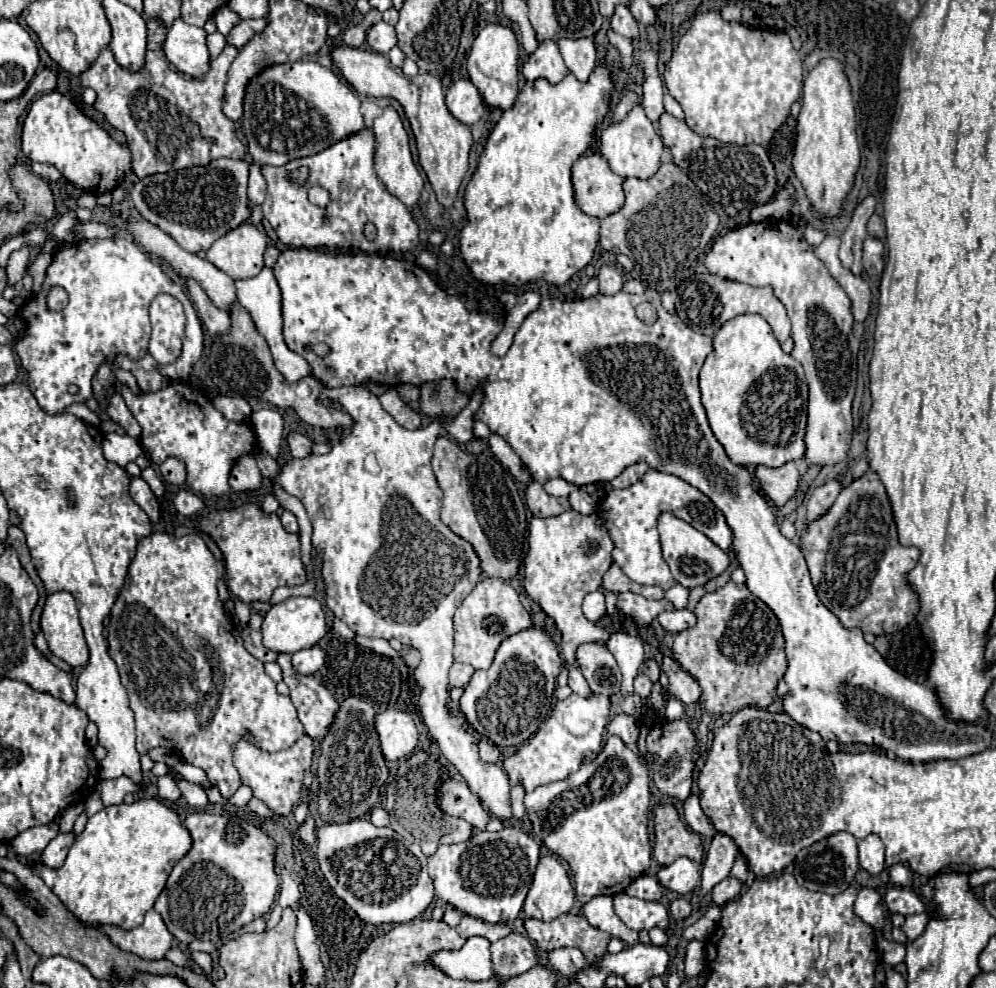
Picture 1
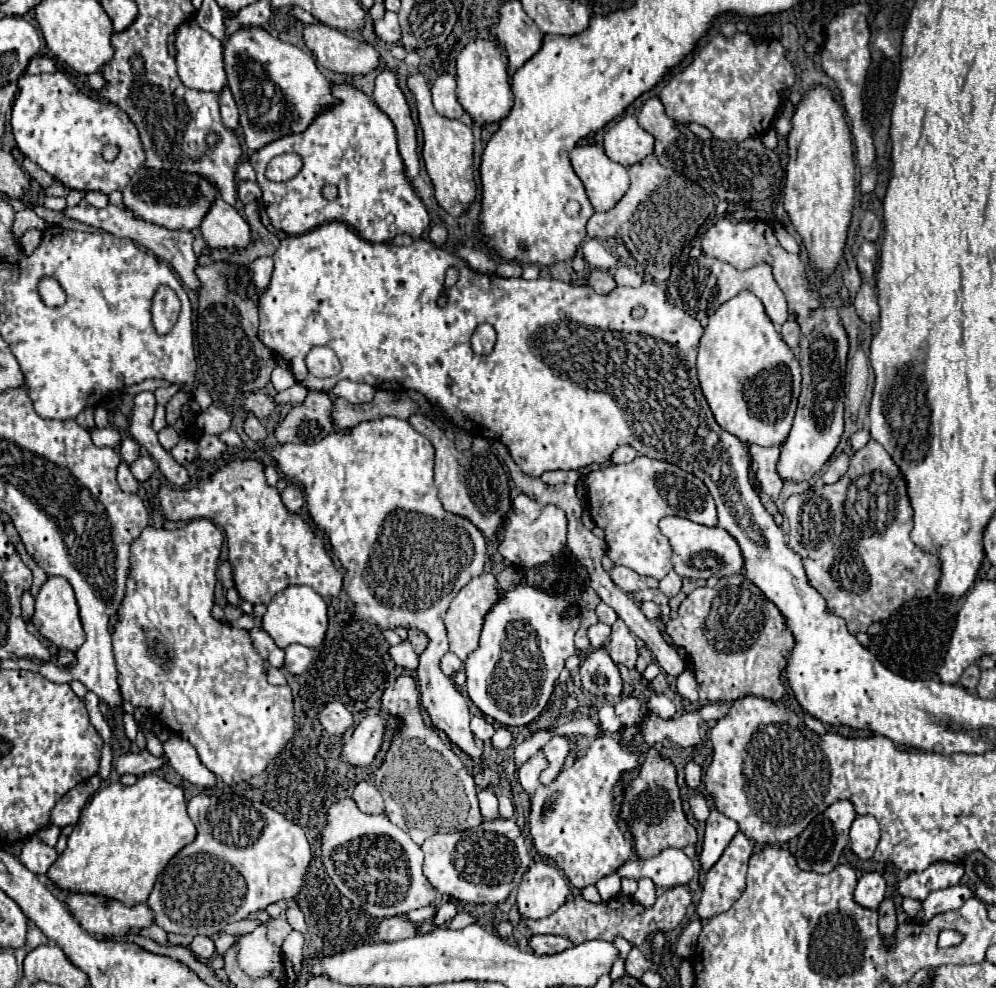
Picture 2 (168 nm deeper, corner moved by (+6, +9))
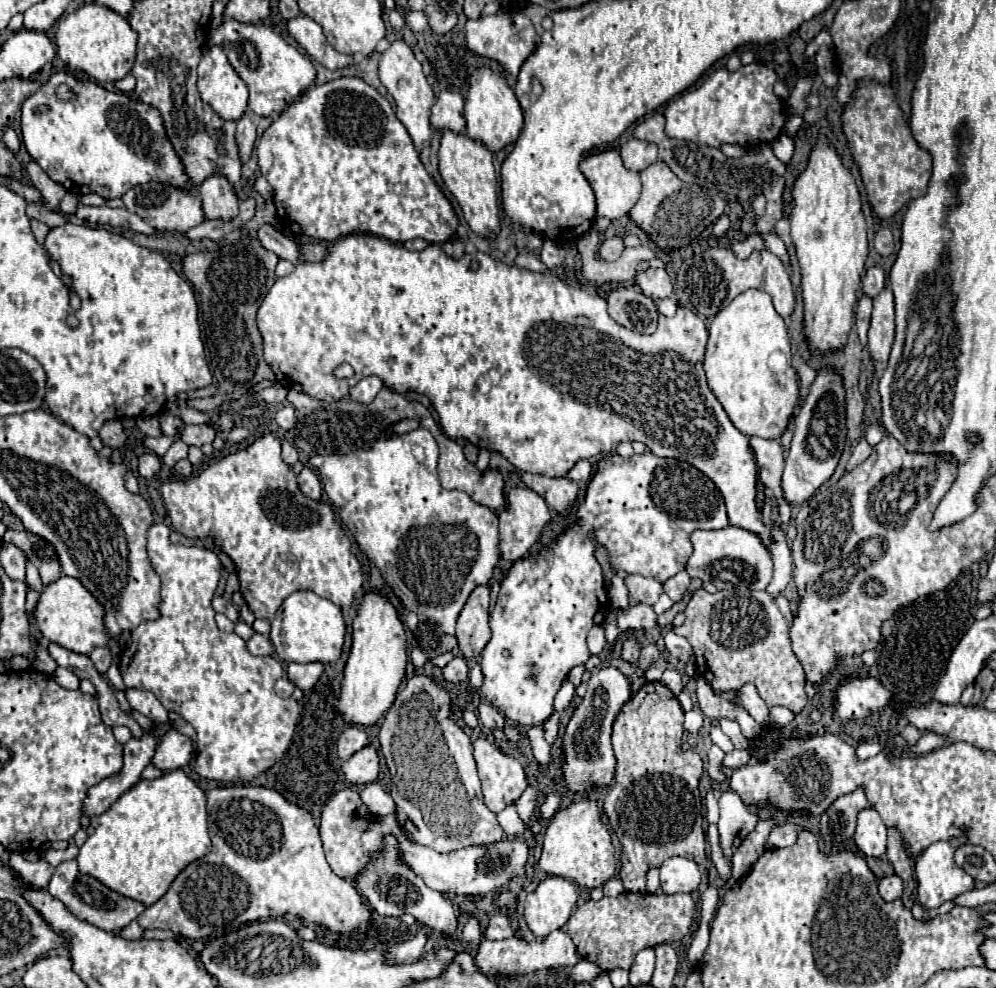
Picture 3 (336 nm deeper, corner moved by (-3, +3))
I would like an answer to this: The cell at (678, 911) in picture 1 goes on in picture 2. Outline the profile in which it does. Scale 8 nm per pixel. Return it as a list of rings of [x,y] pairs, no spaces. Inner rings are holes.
[[[672,887],[668,891],[664,891],[664,895],[656,897],[656,903],[652,907],[644,907],[638,901],[634,901],[632,897],[620,893],[616,897],[612,897],[610,901],[604,903],[590,903],[586,901],[582,895],[566,901],[556,913],[552,913],[550,917],[532,921],[526,919],[526,927],[530,935],[542,935],[542,933],[550,933],[550,935],[560,935],[572,941],[572,945],[580,945],[584,941],[592,941],[592,939],[604,939],[604,941],[614,941],[616,937],[624,937],[626,941],[630,941],[630,945],[642,945],[650,935],[654,935],[656,931],[672,931],[680,925],[680,921],[684,919],[684,913],[690,905],[692,897],[690,891],[686,887]]]

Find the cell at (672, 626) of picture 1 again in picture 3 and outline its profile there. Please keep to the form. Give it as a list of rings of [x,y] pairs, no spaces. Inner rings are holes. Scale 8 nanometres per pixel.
[[[637,603],[631,605],[629,611],[621,611],[617,609],[619,617],[617,617],[617,627],[619,631],[627,631],[627,629],[637,629],[637,631],[647,631],[647,629],[655,629],[657,627],[657,613],[653,611],[653,607]]]

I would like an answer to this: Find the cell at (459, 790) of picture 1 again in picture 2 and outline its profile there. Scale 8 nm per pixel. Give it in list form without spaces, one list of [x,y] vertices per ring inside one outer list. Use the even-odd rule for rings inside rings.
[[[478,791],[478,801],[480,801],[480,811],[484,819],[498,819],[498,797],[492,791]]]

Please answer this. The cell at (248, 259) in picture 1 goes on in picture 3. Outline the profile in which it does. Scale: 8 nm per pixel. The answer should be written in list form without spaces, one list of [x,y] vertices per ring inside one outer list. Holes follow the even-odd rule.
[[[209,177],[201,185],[199,193],[207,219],[233,221],[239,215],[239,199],[233,195],[225,177]]]

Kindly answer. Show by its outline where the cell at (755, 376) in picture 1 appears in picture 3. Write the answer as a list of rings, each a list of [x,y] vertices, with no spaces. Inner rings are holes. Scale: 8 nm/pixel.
[[[749,289],[737,295],[725,309],[717,313],[709,327],[709,343],[705,353],[705,373],[711,391],[717,401],[723,405],[731,423],[747,437],[763,437],[763,439],[779,439],[789,419],[793,417],[799,405],[799,375],[791,363],[789,335],[785,321],[773,309],[773,303],[765,291]]]

